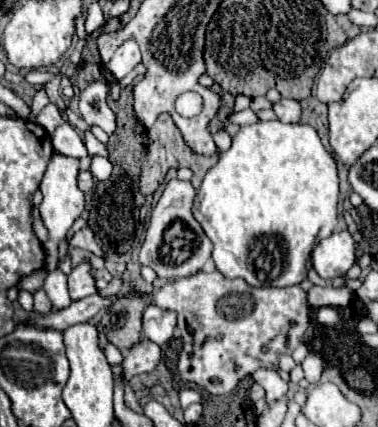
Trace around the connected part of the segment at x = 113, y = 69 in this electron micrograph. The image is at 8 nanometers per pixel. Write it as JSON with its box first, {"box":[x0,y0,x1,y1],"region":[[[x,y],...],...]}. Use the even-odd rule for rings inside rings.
{"box":[103,42,141,82],"region":[[[125,42],[117,48],[113,58],[103,66],[104,76],[109,78],[111,82],[117,82],[123,76],[127,76],[139,62],[141,62],[141,52],[139,52],[137,44],[135,42]]]}

